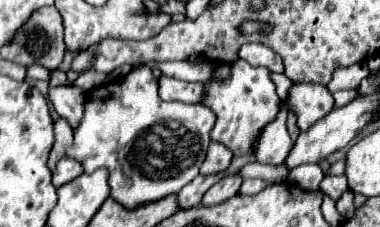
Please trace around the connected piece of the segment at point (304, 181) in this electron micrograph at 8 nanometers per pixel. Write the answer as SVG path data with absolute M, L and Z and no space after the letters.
M313 163L313 165L295 167L293 171L289 171L287 181L289 181L291 185L297 185L299 189L315 191L315 189L319 189L319 183L321 183L323 177L325 177L325 173L321 171L321 167L319 167L317 163Z

